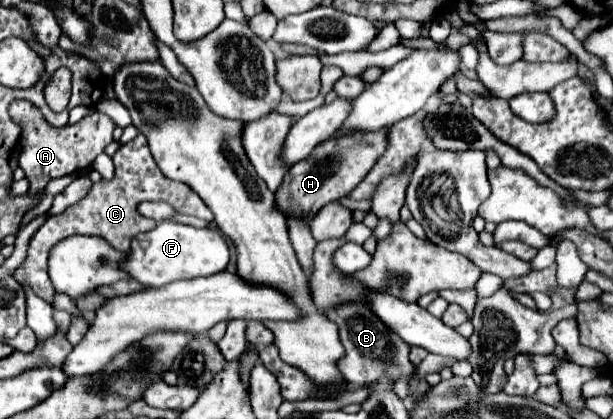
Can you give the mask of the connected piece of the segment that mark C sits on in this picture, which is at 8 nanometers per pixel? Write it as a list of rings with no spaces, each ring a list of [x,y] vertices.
[[[137,135],[133,141],[121,145],[121,149],[113,155],[113,163],[115,163],[115,175],[113,179],[101,179],[99,183],[93,183],[93,187],[89,189],[87,197],[81,199],[79,203],[75,203],[73,207],[65,209],[59,215],[51,215],[47,219],[47,223],[35,233],[35,237],[29,243],[29,251],[27,251],[27,259],[25,263],[19,267],[17,277],[21,279],[29,279],[29,285],[35,287],[37,295],[41,299],[47,299],[47,303],[53,301],[55,297],[55,287],[47,275],[47,259],[49,259],[49,251],[63,239],[73,237],[73,235],[99,235],[103,239],[107,239],[115,249],[129,253],[131,249],[131,241],[139,235],[139,233],[147,233],[155,227],[155,223],[151,219],[145,219],[143,215],[139,215],[137,205],[141,201],[165,201],[175,209],[183,209],[183,215],[195,215],[199,219],[205,221],[213,221],[213,213],[209,211],[209,207],[201,201],[201,197],[197,193],[193,193],[189,187],[167,179],[159,167],[155,165],[149,147],[147,147],[147,139],[145,135]]]

